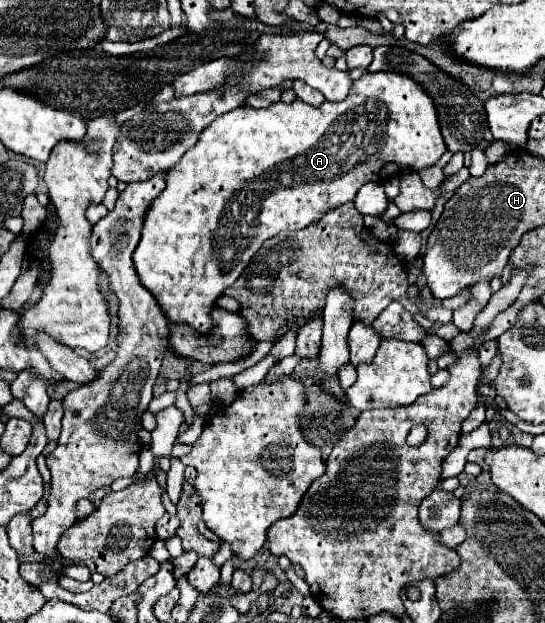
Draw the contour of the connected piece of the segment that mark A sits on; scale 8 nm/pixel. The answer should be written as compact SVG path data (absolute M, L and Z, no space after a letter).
M377 72L377 74L363 74L359 80L353 82L351 86L351 94L341 100L341 102L323 102L321 106L309 106L307 102L301 102L301 98L295 98L291 104L279 100L267 108L251 108L251 106L239 106L219 118L215 118L201 134L199 140L193 148L189 148L183 158L167 170L165 174L165 190L151 202L145 220L143 220L143 232L141 232L141 240L133 252L133 262L137 268L137 274L143 282L143 286L157 298L159 306L163 308L165 316L173 322L185 322L191 324L197 332L207 334L213 326L211 322L211 308L215 306L219 294L223 294L225 288L229 288L239 274L245 270L245 266L249 264L249 260L253 258L253 254L261 248L261 244L267 238L273 238L275 234L279 234L281 230L301 230L305 226L309 226L311 222L315 222L317 218L321 218L327 210L341 206L345 202L351 202L355 198L355 192L367 184L367 182L385 182L385 178L393 176L395 172L405 172L405 170L423 170L431 164L435 164L441 154L445 152L445 142L439 130L439 122L437 122L437 112L435 106L431 102L431 98L421 90L419 84L411 82L411 78L401 76L401 74L393 74L393 72Z

